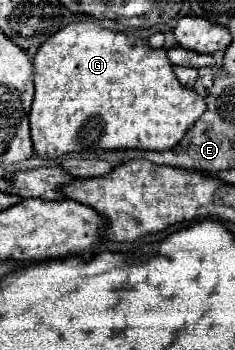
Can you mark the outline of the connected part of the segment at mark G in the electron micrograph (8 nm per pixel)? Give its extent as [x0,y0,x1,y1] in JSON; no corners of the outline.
[29,22,205,160]

